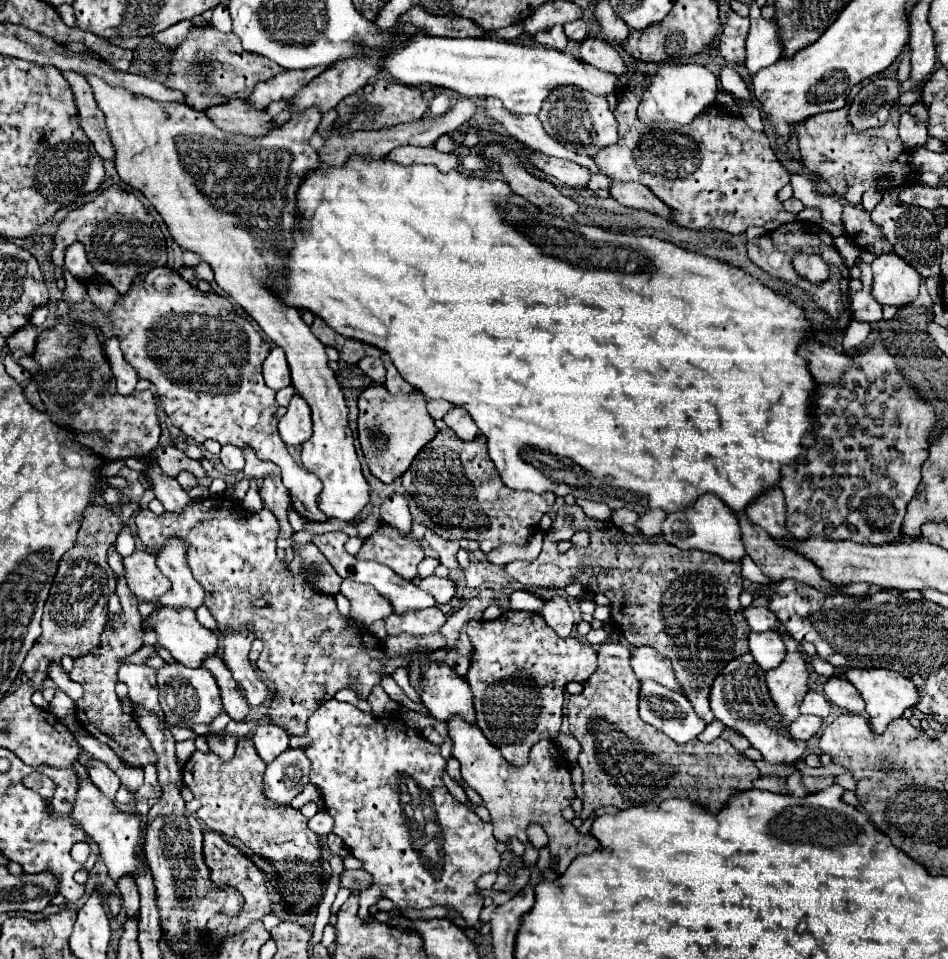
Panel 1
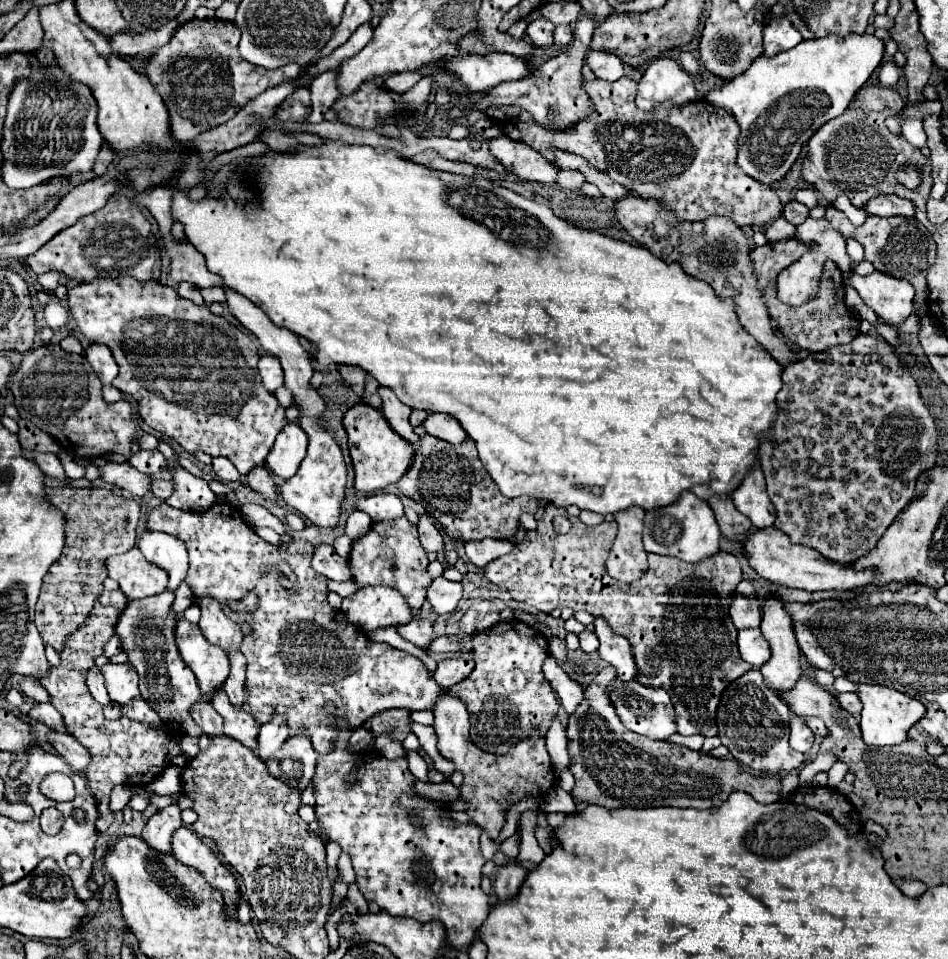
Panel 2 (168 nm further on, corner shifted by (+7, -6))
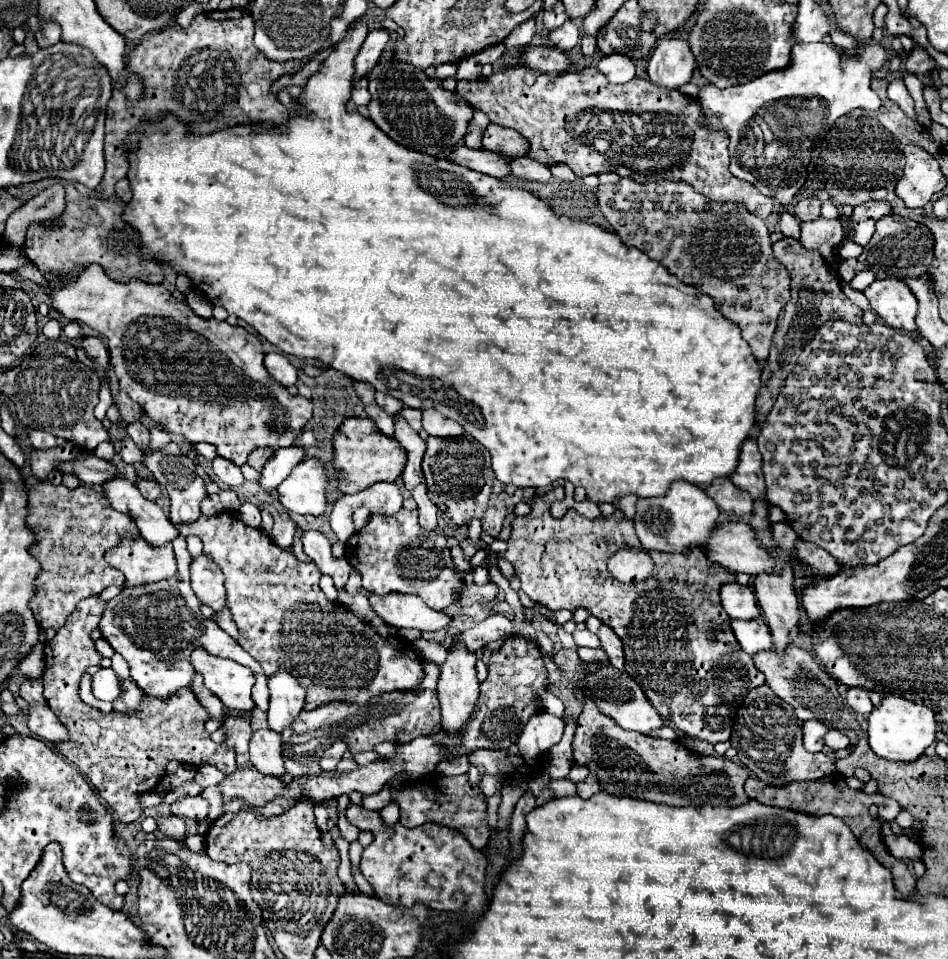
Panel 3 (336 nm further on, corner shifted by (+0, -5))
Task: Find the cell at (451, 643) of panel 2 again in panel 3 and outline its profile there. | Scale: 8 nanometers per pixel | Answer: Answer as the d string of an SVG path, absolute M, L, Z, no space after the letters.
M492 614L486 620L482 620L480 624L476 624L474 628L462 632L458 638L462 638L462 642L466 644L466 648L470 652L476 652L482 646L486 646L488 642L508 638L510 634L512 634L512 622L502 614Z

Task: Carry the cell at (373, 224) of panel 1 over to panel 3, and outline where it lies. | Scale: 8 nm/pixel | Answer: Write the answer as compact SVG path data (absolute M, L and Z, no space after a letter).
M358 18L356 22L352 22L352 26L346 30L344 38L332 48L328 60L324 60L324 64L320 64L320 70L316 74L310 76L308 84L304 86L304 92L298 98L300 104L300 112L294 110L290 112L290 118L284 120L282 124L272 124L272 122L260 122L260 124L240 124L240 126L228 126L216 132L210 132L206 136L196 136L190 132L188 126L184 126L184 122L174 116L172 112L166 112L156 124L148 124L148 122L140 122L138 130L134 134L128 134L128 138L124 140L126 148L128 148L128 162L130 162L130 170L128 170L128 180L130 180L130 190L132 190L132 200L126 204L124 208L124 220L128 220L128 224L132 224L138 232L140 232L140 240L142 240L142 254L144 260L156 260L156 262L166 262L170 264L170 268L176 274L184 274L190 278L192 286L196 290L200 290L208 300L214 305L224 306L228 310L228 314L236 314L240 320L244 320L246 324L250 324L262 338L266 338L270 344L274 344L276 348L280 348L284 354L292 354L296 358L302 360L320 360L326 366L332 366L334 370L350 376L352 380L358 382L368 382L372 384L376 390L392 394L394 398L402 400L408 408L418 408L418 410L426 410L426 408L438 408L442 410L442 414L446 418L456 420L458 424L462 424L462 428L472 434L492 456L492 470L496 474L496 478L504 484L514 484L520 488L544 488L556 480L570 480L574 486L584 486L588 490L588 500L592 502L612 502L616 496L624 496L624 494L638 494L640 498L650 498L650 496L664 496L666 490L670 488L670 484L674 480L686 480L702 490L706 490L714 478L726 478L734 472L736 464L738 464L738 452L740 452L740 444L748 438L750 428L754 426L754 418L756 418L756 408L754 408L754 400L756 400L756 392L760 388L760 370L758 370L758 362L752 356L748 344L742 340L740 336L740 328L736 328L736 324L730 324L720 312L716 312L712 300L708 296L704 296L702 292L698 292L692 286L682 284L676 276L670 276L670 272L666 268L662 268L660 262L644 256L644 252L624 246L620 242L620 238L614 232L606 232L604 228L596 226L596 224L588 224L582 220L570 220L566 216L556 216L540 198L536 198L534 194L520 190L520 188L510 188L504 180L498 178L490 178L486 174L474 172L470 168L458 166L446 158L440 156L428 156L416 150L408 150L400 144L396 144L392 138L388 138L380 128L376 128L376 124L372 124L372 120L360 116L358 112L346 112L346 102L350 98L352 92L352 76L354 76L354 58L356 52L360 52L360 44L364 42L364 36L368 34L368 20L366 18Z

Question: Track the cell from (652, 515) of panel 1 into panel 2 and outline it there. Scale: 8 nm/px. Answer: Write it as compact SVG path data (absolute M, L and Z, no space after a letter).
M629 507L615 515L619 533L605 567L607 573L619 581L633 583L647 571L647 553L641 541L643 519L645 509L641 507Z

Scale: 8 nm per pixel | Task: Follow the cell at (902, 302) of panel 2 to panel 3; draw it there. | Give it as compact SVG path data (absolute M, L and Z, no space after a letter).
M898 278L874 280L864 290L864 296L888 326L902 328L906 332L918 330L914 322L914 316L918 312L918 300L902 280Z

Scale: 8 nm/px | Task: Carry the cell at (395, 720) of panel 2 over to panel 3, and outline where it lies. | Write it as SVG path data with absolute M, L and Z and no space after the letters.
M422 660L424 678L416 692L388 692L380 698L368 700L366 706L358 706L354 702L332 702L314 710L302 710L294 724L292 724L292 738L306 738L302 744L298 742L284 742L282 744L282 758L290 776L304 776L304 774L320 774L318 760L322 756L322 748L330 746L334 740L344 736L346 726L354 726L354 752L372 750L372 746L380 742L394 742L404 744L418 736L438 734L442 730L440 724L440 704L436 696L436 680L440 674L440 666Z

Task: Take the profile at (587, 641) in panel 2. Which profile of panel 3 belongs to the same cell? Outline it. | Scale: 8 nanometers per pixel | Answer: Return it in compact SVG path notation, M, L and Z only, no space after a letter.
M576 630L574 634L574 640L576 640L576 644L578 646L588 646L588 648L600 648L600 640L598 640L598 636L596 634L592 634L590 630Z

